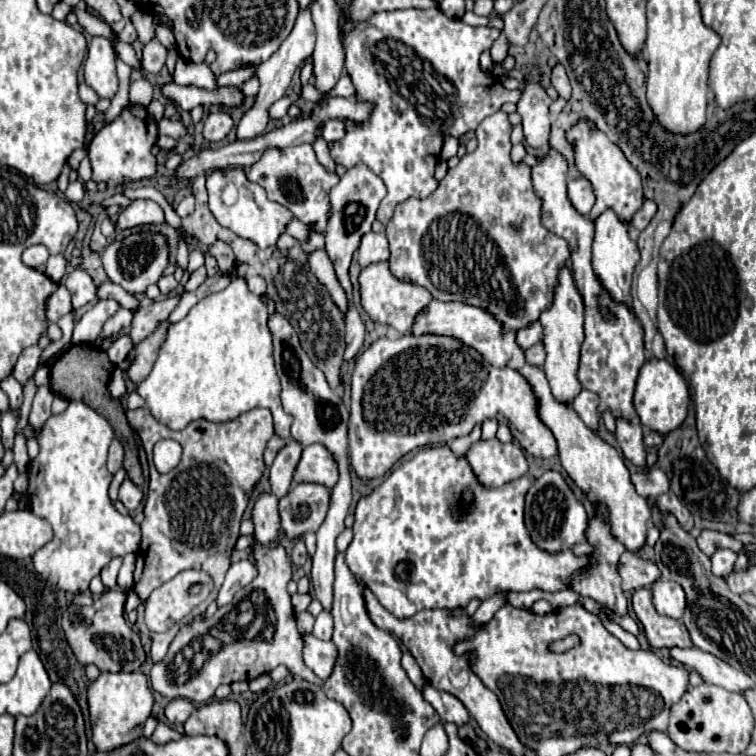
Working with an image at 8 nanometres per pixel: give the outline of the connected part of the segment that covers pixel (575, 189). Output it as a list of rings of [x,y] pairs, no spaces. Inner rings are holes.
[[[586,177],[570,179],[568,181],[568,199],[576,207],[576,211],[580,211],[582,215],[588,215],[590,209],[594,207],[594,201],[596,201],[592,183]]]

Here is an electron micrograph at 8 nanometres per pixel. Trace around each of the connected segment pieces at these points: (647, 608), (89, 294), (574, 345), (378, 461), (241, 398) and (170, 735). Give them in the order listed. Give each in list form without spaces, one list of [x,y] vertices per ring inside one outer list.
[[[638,589],[634,593],[632,607],[634,607],[634,613],[636,613],[652,649],[692,647],[692,641],[688,639],[688,631],[682,625],[682,621],[656,613],[656,609],[652,607],[652,595],[648,589]]]
[[[76,267],[76,269],[68,275],[66,287],[68,287],[68,291],[72,293],[74,309],[80,309],[82,305],[90,303],[90,301],[96,297],[96,285],[94,285],[92,277],[88,275],[88,271],[82,269],[82,267]]]
[[[568,267],[560,271],[560,283],[556,285],[554,303],[548,311],[544,311],[540,323],[544,327],[544,351],[546,351],[546,363],[542,369],[552,387],[552,395],[556,401],[572,405],[574,397],[584,389],[582,383],[578,381],[580,345],[584,341],[584,305]]]
[[[382,337],[356,359],[352,373],[348,429],[352,469],[362,481],[378,479],[412,449],[468,435],[472,425],[494,415],[508,421],[512,435],[530,455],[550,459],[558,453],[552,431],[538,417],[538,399],[518,371],[492,367],[476,349],[464,347],[458,339]]]
[[[234,277],[230,285],[218,293],[210,293],[202,301],[198,301],[188,315],[172,323],[168,329],[168,337],[164,341],[164,347],[160,349],[160,355],[150,371],[150,375],[138,385],[138,395],[144,397],[152,417],[174,429],[184,429],[192,419],[208,419],[214,423],[236,419],[236,415],[242,415],[244,411],[250,411],[254,407],[264,407],[272,411],[274,417],[274,431],[282,439],[290,437],[290,425],[292,417],[284,413],[280,403],[280,379],[274,369],[274,357],[272,357],[272,335],[268,331],[268,309],[266,303],[248,291],[246,279]]]
[[[158,721],[158,725],[156,725],[156,729],[154,729],[154,733],[152,733],[152,739],[156,741],[156,743],[166,743],[168,739],[180,739],[182,735],[180,733],[176,733],[174,729],[170,729],[166,723],[162,723],[162,721]]]

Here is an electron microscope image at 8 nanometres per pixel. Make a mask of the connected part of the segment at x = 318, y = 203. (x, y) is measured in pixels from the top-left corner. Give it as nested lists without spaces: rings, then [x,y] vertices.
[[[296,145],[284,147],[280,151],[268,151],[268,155],[262,155],[260,161],[250,167],[248,179],[260,183],[266,189],[270,201],[282,203],[294,213],[294,217],[304,223],[316,223],[316,233],[324,233],[324,223],[328,221],[328,193],[330,187],[334,187],[340,179],[336,173],[326,171],[318,163],[312,145]]]

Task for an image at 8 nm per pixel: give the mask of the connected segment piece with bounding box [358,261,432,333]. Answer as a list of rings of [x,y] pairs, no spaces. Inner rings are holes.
[[[386,261],[364,267],[358,275],[358,283],[360,283],[360,303],[362,303],[362,309],[370,315],[370,319],[374,323],[384,323],[384,325],[396,327],[400,333],[406,333],[408,327],[412,327],[412,319],[416,317],[416,311],[420,311],[420,307],[426,307],[432,301],[432,295],[428,295],[428,291],[424,291],[424,287],[398,281],[388,271]]]

